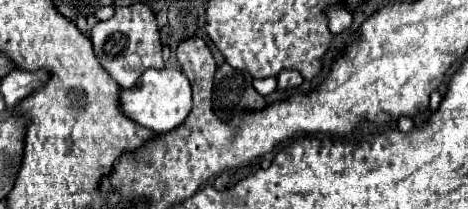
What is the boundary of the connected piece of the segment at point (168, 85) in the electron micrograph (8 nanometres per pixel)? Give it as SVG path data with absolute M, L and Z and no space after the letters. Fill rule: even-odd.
M165 67L165 69L147 69L137 85L131 89L121 89L119 93L119 107L121 111L137 125L147 127L155 133L165 133L173 131L179 127L185 117L191 111L191 85L189 79L175 67Z

